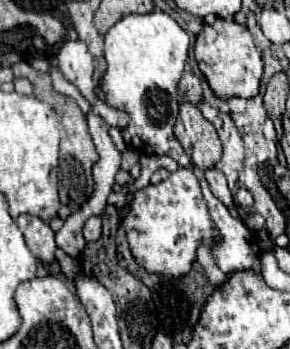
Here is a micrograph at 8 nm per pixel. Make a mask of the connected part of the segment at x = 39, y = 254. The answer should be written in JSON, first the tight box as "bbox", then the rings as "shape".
{"bbox":[17,214,57,264],"shape":[[[23,214],[17,218],[17,226],[19,230],[23,232],[25,236],[25,244],[27,248],[31,250],[31,254],[41,260],[43,264],[49,264],[53,262],[53,252],[57,248],[55,244],[55,234],[53,230],[49,228],[49,224],[45,224],[41,218],[37,216],[29,216],[29,214]]]}

